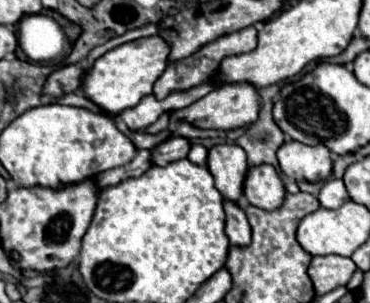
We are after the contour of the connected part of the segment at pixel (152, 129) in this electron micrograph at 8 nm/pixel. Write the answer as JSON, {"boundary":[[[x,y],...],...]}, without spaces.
{"boundary":[[[165,112],[159,119],[147,128],[147,132],[155,135],[168,129],[170,123],[170,112]]]}

